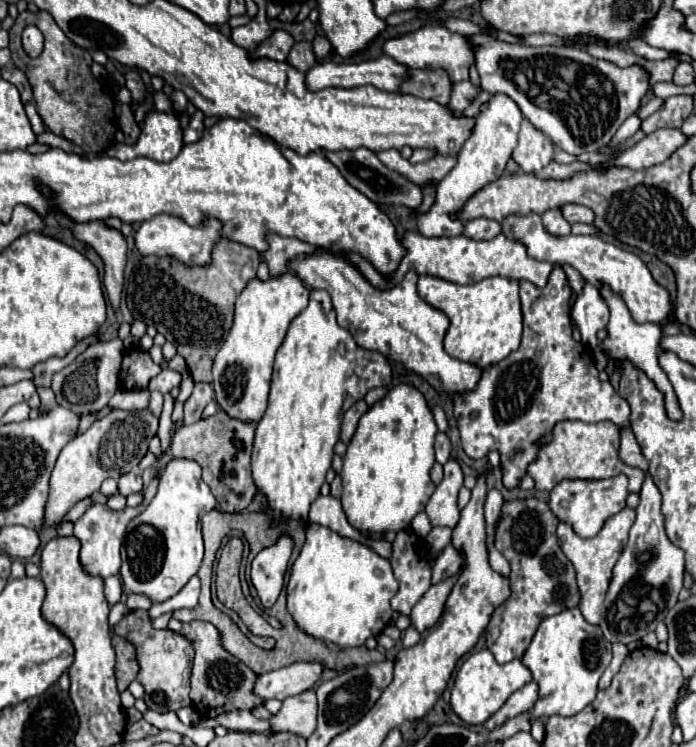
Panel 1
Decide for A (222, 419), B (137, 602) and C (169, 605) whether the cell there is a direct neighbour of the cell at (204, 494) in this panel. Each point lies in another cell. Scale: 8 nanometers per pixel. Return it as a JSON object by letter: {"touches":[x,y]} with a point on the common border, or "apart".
{"A":{"touches":[201,476]},"B":{"touches":[142,595]},"C":{"touches":[175,593]}}

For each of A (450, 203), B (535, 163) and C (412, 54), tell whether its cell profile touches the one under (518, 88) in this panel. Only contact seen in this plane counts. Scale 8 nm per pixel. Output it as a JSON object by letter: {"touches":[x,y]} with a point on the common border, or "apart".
{"A":{"touches":[513,100]},"B":{"touches":[541,130]},"C":{"touches":[470,49]}}

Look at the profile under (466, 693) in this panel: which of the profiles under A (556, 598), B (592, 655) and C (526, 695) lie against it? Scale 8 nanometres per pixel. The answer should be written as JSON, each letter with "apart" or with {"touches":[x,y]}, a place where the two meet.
{"A":{"touches":[496,660]},"B":{"touches":[527,667]},"C":{"touches":[506,700]}}

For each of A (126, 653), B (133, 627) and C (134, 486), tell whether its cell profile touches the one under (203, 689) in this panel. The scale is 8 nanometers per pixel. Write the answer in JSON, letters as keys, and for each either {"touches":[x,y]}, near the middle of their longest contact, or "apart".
{"A":"apart","B":{"touches":[191,665]},"C":"apart"}

